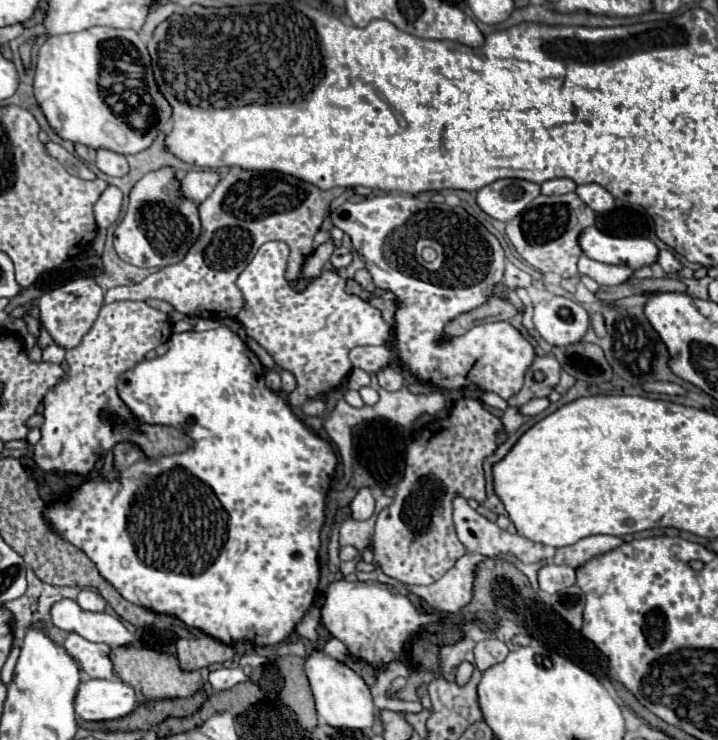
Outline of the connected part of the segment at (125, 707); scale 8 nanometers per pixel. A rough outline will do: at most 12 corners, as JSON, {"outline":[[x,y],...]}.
{"outline":[[81,672],[75,714],[89,722],[123,718],[135,692]]}

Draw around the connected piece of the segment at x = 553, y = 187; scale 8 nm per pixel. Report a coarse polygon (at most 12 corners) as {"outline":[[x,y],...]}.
{"outline":[[555,178],[541,184],[541,194],[575,192],[575,182]]}

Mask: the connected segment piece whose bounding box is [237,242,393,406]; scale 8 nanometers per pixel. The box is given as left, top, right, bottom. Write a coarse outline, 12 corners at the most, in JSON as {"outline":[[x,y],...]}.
{"outline":[[267,242],[241,272],[249,338],[297,390],[325,396],[349,350],[393,330],[345,278],[285,282],[289,248]]}

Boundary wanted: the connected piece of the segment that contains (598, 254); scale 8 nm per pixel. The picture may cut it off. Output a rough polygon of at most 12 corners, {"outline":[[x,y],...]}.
{"outline":[[595,226],[579,244],[597,262],[623,262],[633,270],[655,264],[649,238],[615,238]]}

